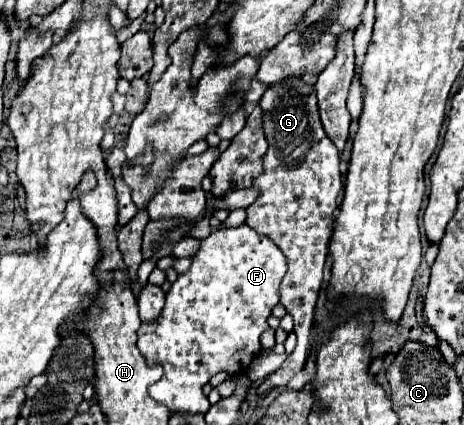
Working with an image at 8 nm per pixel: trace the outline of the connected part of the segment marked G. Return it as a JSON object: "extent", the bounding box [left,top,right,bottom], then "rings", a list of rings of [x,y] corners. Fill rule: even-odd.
{"extent":[246,76,342,390],"rings":[[[286,76],[274,84],[268,86],[264,96],[260,98],[260,108],[264,112],[264,132],[268,140],[268,154],[264,158],[264,172],[254,180],[254,186],[260,190],[260,198],[246,208],[248,218],[246,224],[254,228],[258,234],[268,236],[286,256],[288,260],[288,272],[280,286],[280,304],[286,308],[286,312],[294,318],[294,334],[298,336],[298,344],[292,354],[288,354],[286,362],[270,374],[260,388],[270,390],[278,386],[286,386],[288,380],[298,374],[308,356],[310,348],[310,336],[312,336],[312,316],[314,306],[318,300],[318,292],[322,286],[322,272],[324,262],[328,254],[328,240],[332,236],[332,224],[334,224],[334,210],[336,200],[342,190],[342,174],[340,174],[340,154],[332,142],[328,142],[328,136],[324,134],[324,128],[320,126],[320,114],[318,114],[318,100],[314,86],[306,84],[300,76]]]}

